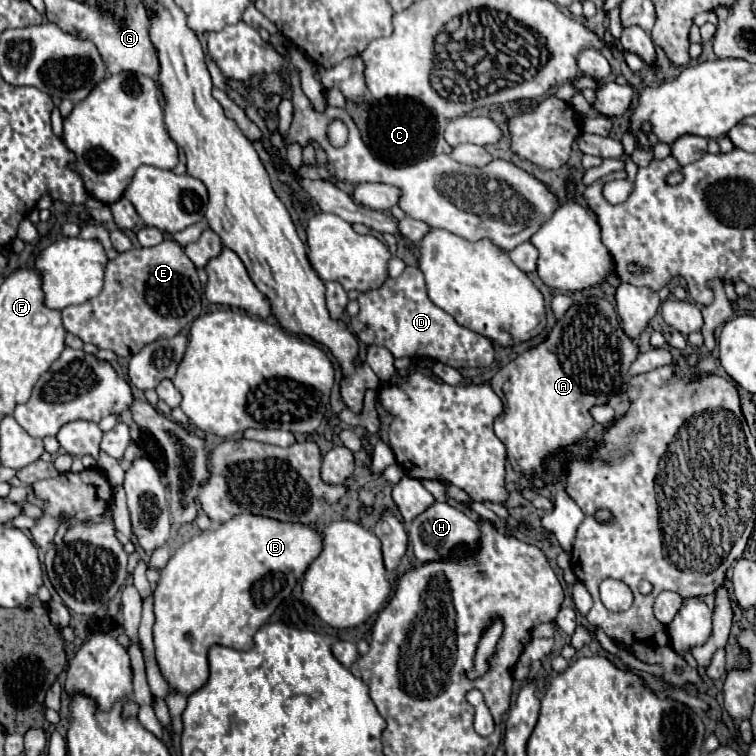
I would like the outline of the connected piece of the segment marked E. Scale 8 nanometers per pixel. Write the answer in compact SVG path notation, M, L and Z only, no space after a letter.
M164 239L154 247L134 247L126 253L120 253L116 259L108 261L104 271L104 287L98 299L90 299L82 305L70 305L62 309L62 323L64 329L78 335L84 343L92 343L98 349L110 349L118 357L132 357L144 345L178 335L186 323L190 325L202 311L202 285L196 273L194 263L186 257L184 249L172 241Z

